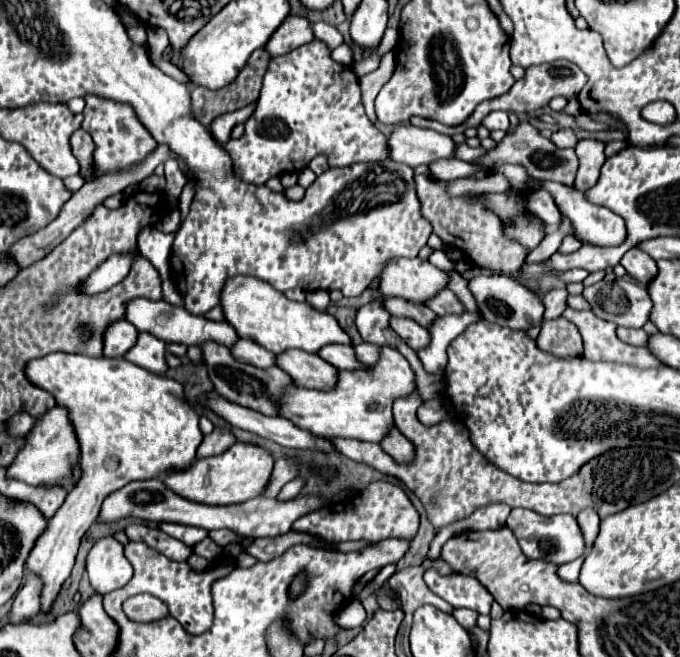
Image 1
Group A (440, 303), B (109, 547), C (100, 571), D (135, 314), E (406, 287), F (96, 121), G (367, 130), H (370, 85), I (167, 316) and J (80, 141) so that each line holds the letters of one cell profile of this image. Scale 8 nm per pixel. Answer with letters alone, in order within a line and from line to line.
A
B C
D I
E
F
G
H
J

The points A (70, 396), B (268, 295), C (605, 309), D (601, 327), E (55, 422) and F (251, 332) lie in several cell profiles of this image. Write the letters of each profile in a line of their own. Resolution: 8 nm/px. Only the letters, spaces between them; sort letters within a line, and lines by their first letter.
A
B F
C
D
E

